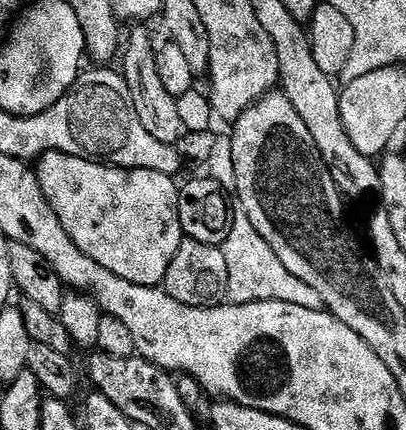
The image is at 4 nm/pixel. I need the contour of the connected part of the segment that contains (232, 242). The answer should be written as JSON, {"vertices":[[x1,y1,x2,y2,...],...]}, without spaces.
{"vertices":[[231,228,229,230,228,236,225,241,222,242,220,248,222,251,222,259,224,262,224,297,226,293,225,300,229,302,231,306,237,307,237,305,250,305,253,301,270,301,269,303,277,303,283,301,284,303,296,303,300,307,308,307,309,309,322,309,322,300,320,295,316,295,316,291,312,291,312,287,308,287,308,283,300,283,300,279,296,279,296,275,292,275,285,269,281,263,276,259,276,255,270,250,264,242,262,242,259,237,253,231,245,231,246,233,241,233,240,230]]}

